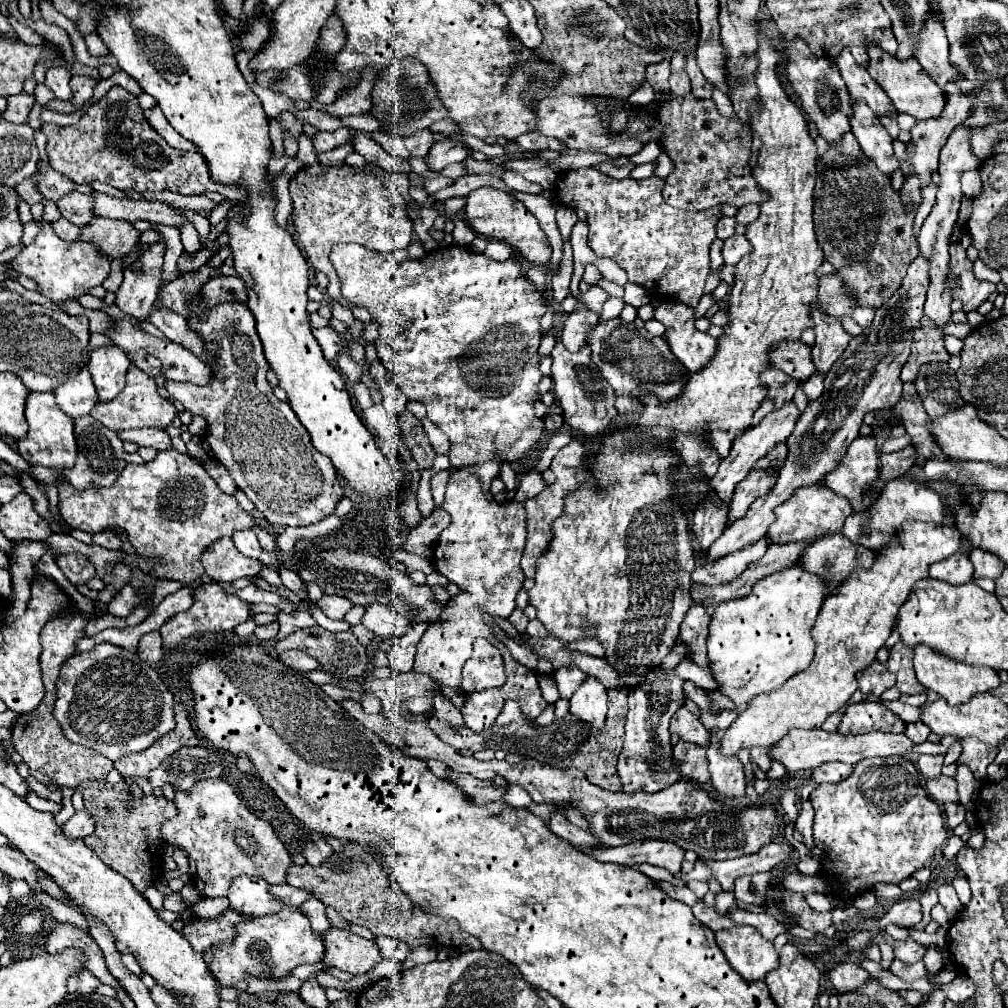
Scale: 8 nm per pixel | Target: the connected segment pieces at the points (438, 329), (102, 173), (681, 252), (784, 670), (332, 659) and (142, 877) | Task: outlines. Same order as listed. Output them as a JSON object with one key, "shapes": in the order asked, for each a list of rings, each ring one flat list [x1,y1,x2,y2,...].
{"shapes":[[[340,243,332,249,330,261,340,279,340,293,356,305,366,307,380,325,374,347,392,381,410,401,424,403,428,419,450,437,450,463,454,467,492,459,514,463,538,443,544,431,544,419,536,415,534,403,540,401,538,383,542,373,538,369,538,345,540,319,548,311,548,297,526,279,516,257,496,261,470,247,450,245,422,259,410,259,400,251,378,253,362,245]],[[112,87,102,97,102,115,84,113,74,127,56,127,44,123,42,131,48,137,50,167,74,183,102,181,116,189,132,191,174,191,182,195,200,195,218,191,234,201,246,201,248,193,242,185,214,185,202,153,184,153,170,147,144,119,138,99,122,87]],[[578,169,570,171,566,175,560,175,556,181,556,193,558,199,572,209,584,209,588,213,588,245,598,257,610,257,614,259,626,273,630,283,642,285,648,293,656,297,672,297,678,299,690,307,696,307,706,277,710,273,710,245,716,239,716,223,722,219,722,205,716,205,712,209,704,211,682,211,674,209,664,203,662,199,662,181,650,181,642,179,622,179,616,181,612,177,606,177,598,173,596,169]],[[796,565,760,579,748,597,718,605,708,637,708,659,720,683,718,691,736,705,746,705,752,697,778,689,794,673,806,669,814,657,810,631,824,599,824,579]],[[314,625,314,627,306,627,306,629,298,629,298,631,290,633,286,639,278,641,274,649,278,655,282,651,288,651,288,649,300,649,308,657,316,659,320,663,322,671,326,671,334,677,340,677,340,679,352,679,352,677,364,677,366,675,366,665,368,665,366,649,364,649,364,645,358,643,358,639,350,631,330,633,330,631]],[[84,781,78,787,84,793,84,805,96,819,96,831,84,839,84,843,104,861,110,869,118,871,130,883,144,893,148,881,156,881,160,875,160,855,164,841,160,837,160,825,170,817,176,817,176,805,168,799,158,799,154,795,144,795,142,799,132,799,128,785,124,781,112,785,108,781]]]}

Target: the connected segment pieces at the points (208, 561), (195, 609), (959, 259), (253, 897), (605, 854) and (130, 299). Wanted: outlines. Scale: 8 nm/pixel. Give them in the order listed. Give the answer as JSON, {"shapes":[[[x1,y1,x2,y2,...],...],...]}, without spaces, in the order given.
{"shapes":[[[220,537,210,547,206,547,200,557,200,563,206,569,208,577,226,583,240,577,254,577,262,567,258,559,250,559,238,553,230,537]],[[206,583,204,587,194,589,194,605,192,605,192,609,188,609,186,613,178,613,178,615,170,617,168,623,164,623,160,627,162,649,164,651,174,651,184,637,188,637,188,635,192,635,196,631,208,631,208,633,230,631,238,623,248,621,250,615,252,615,252,609,250,609,248,601,242,601,234,593,226,593,218,583]],[[956,241,950,247,950,277,946,279,946,285,952,287,954,299,960,299,964,303,964,311,976,311,980,303,984,303,990,293,996,291,996,285,978,281,972,271,974,263,966,255,966,247,960,247,960,241]],[[236,877,228,889,230,907,246,915,270,915,282,911,286,905,268,893,268,883,258,877]],[[646,839,646,841,634,841,630,845,622,847,606,847,600,845,596,849,586,849,586,855,602,861,602,863,620,863,626,867,638,867,640,863,650,863,668,869,672,875,680,873,680,863,684,857,684,849,666,843,660,839]],[[150,245,150,249,136,261,142,265,144,273,136,275,132,267,124,273,124,283,116,291,116,307,140,323,144,323,150,317,152,303,158,297,160,281,162,281,162,259,164,259,166,245]]]}

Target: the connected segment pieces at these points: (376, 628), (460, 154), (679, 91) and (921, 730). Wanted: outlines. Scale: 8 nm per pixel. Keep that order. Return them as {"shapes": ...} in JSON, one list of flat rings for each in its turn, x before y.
{"shapes":[[[376,603,376,605,366,605,362,625,366,625,374,635,388,639,390,635,404,633,408,627,408,619,402,617,400,613,394,613,394,607]],[[442,139,438,141,428,157,426,157,426,165,432,169,432,171,442,171,446,165,450,163,458,163,458,161,464,161,468,157,468,147,456,139]],[[686,71,672,73,668,81,670,81,670,93,672,93,672,95,684,95,684,93,690,93,690,79,686,77]],[[914,721,914,723,908,723,906,725,906,731,904,731,914,743,924,743,930,735,930,729,922,723,922,721]]]}

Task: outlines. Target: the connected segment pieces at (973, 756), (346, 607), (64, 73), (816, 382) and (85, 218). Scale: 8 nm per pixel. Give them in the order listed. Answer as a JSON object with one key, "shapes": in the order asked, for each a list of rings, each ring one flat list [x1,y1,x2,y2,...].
{"shapes":[[[966,739,962,741,962,747,964,747,964,753,958,761,966,763,976,777,986,777,986,767,994,761,998,747,982,745,982,741,978,739]],[[322,595,318,607,324,611,326,617,330,619,342,619,346,611,350,611,354,607,354,603,346,597,338,597,338,595]],[[50,67,48,71,46,71,46,85,54,91,54,95,58,97,58,99,70,99,72,97,72,93,70,93,70,85,68,85,68,81,70,81,70,71,66,69,66,67]],[[814,375,814,377,810,377,808,381,804,381,804,383,800,383,800,387,806,391,806,395,808,395,808,399,812,401,812,399,818,399,820,395,822,395,822,375]],[[68,193,66,197,60,197,56,201,56,207,58,211,62,213,62,217,66,217,68,221,72,221,74,225,82,227,86,225,94,215,92,215,92,201,90,201,90,195,86,197,84,193]]]}

